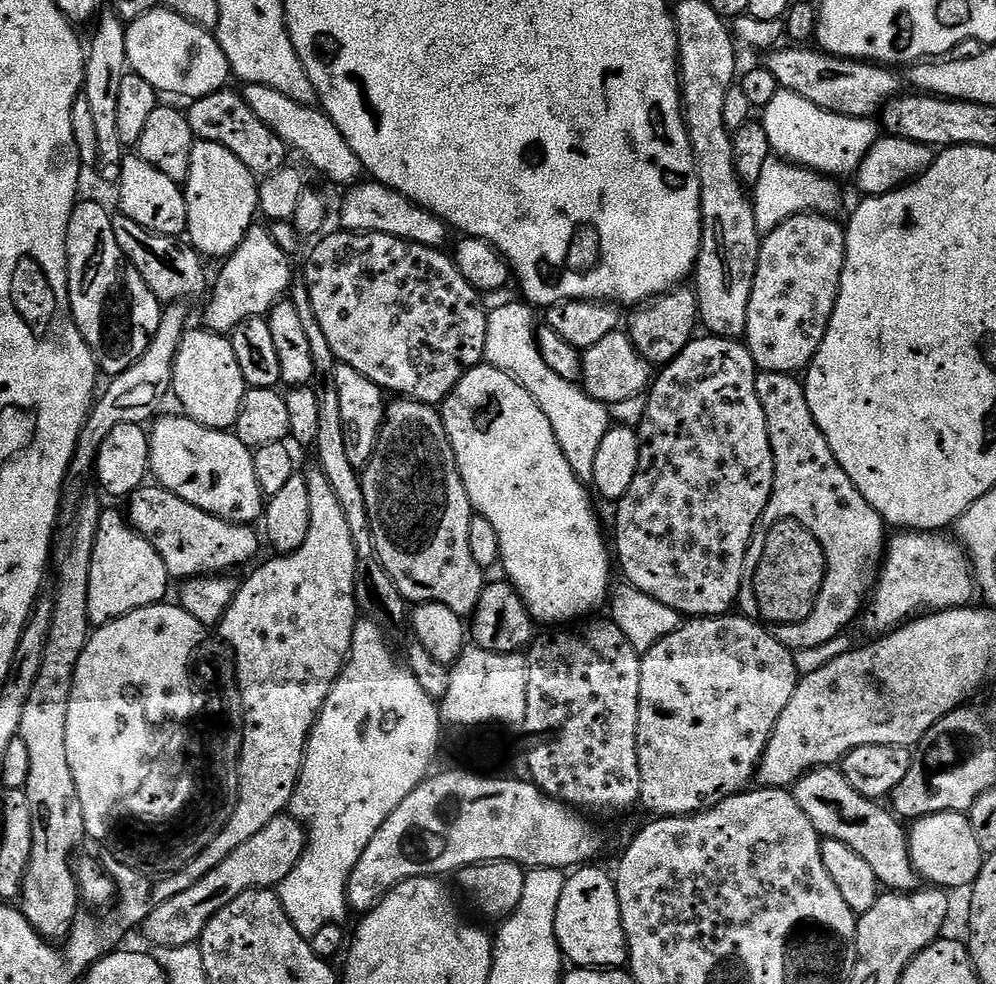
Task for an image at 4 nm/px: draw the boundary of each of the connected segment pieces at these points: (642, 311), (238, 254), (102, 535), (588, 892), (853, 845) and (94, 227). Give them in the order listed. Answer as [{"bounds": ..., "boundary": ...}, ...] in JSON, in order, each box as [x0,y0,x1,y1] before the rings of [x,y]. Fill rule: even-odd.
[{"bounds":[626,286,700,366],"boundary":[[[677,286],[670,292],[664,292],[652,300],[635,305],[631,312],[632,317],[629,320],[627,317],[626,320],[626,331],[638,354],[649,366],[663,366],[678,358],[678,354],[686,350],[686,346],[698,332],[700,307],[695,291],[688,286]]]},{"bounds":[203,226,294,334],"boundary":[[[254,226],[242,238],[238,250],[223,261],[220,273],[214,276],[214,283],[207,297],[208,305],[204,308],[203,327],[209,332],[231,334],[242,322],[253,318],[267,317],[273,304],[285,299],[291,289],[294,273],[292,273],[290,256],[274,242],[271,231],[267,227]]]},{"bounds":[86,511,170,625],"boundary":[[[101,511],[86,590],[89,625],[109,624],[134,610],[161,603],[167,597],[164,595],[168,592],[168,584],[170,585],[170,577],[166,562],[162,562],[158,550],[154,550],[154,546],[150,546],[150,542],[142,538],[142,534],[129,526],[127,515],[123,511]]]},{"bounds":[556,866,628,968],"boundary":[[[580,866],[565,879],[562,898],[558,898],[556,941],[569,965],[578,968],[624,968],[628,962],[628,943],[620,917],[616,881],[596,866]]]},{"bounds":[791,767,921,892],"boundary":[[[839,767],[814,768],[800,777],[791,789],[792,797],[802,806],[806,818],[814,822],[814,830],[826,840],[846,842],[854,854],[870,862],[870,870],[885,889],[894,892],[914,892],[921,887],[920,875],[912,869],[908,857],[908,834],[905,825],[883,803],[867,800],[850,782],[846,782]]]},{"bounds":[66,199,162,377],"boundary":[[[81,199],[70,214],[70,226],[66,230],[66,250],[68,251],[68,301],[72,307],[72,317],[94,354],[96,367],[101,373],[108,372],[109,377],[130,370],[146,354],[146,346],[154,338],[158,330],[162,305],[158,298],[142,282],[142,274],[134,270],[134,266],[122,254],[122,246],[118,246],[118,238],[114,238],[112,225],[113,213],[107,212],[96,200]]]}]

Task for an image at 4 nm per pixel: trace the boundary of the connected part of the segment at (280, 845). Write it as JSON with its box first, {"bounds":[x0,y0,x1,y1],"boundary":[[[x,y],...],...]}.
{"bounds":[142,814,306,948],"boundary":[[[287,814],[275,816],[266,822],[262,830],[258,830],[258,834],[254,834],[254,838],[250,838],[250,842],[238,846],[238,850],[234,850],[226,862],[210,870],[206,878],[194,882],[190,890],[170,898],[170,902],[162,902],[156,907],[154,914],[150,914],[150,918],[146,918],[142,925],[142,933],[149,940],[149,945],[152,948],[169,948],[197,943],[210,918],[214,918],[218,910],[230,906],[238,894],[255,888],[272,890],[279,886],[294,870],[294,866],[298,866],[305,843],[306,829],[303,824]]]}

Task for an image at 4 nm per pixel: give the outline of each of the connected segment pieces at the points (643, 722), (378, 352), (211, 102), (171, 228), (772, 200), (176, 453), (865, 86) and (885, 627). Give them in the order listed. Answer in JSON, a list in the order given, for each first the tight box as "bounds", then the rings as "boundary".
[{"bounds":[636,614,798,818],"boundary":[[[743,614],[692,618],[681,623],[680,627],[668,637],[662,638],[648,652],[643,653],[640,662],[638,732],[636,734],[636,753],[640,771],[640,804],[648,807],[653,812],[651,815],[656,818],[691,816],[712,807],[726,796],[734,796],[738,792],[745,791],[753,783],[756,770],[760,767],[760,759],[764,757],[764,751],[770,742],[770,734],[774,734],[774,726],[778,718],[782,718],[782,710],[786,710],[786,702],[794,698],[797,683],[798,671],[793,649],[778,642],[778,638],[768,633],[763,624],[757,624]]]},{"bounds":[302,230,488,406],"boundary":[[[343,230],[329,231],[323,238],[317,239],[316,244],[312,248],[312,253],[308,256],[308,261],[304,264],[304,273],[302,279],[306,290],[310,294],[310,306],[314,306],[314,318],[318,318],[318,326],[322,326],[322,334],[326,334],[326,342],[330,342],[330,350],[335,354],[337,361],[346,366],[350,366],[354,370],[358,370],[358,374],[362,374],[366,378],[370,378],[370,382],[374,382],[380,388],[383,388],[385,393],[395,394],[397,397],[405,400],[417,400],[423,404],[431,404],[433,406],[443,405],[444,399],[454,390],[454,386],[458,386],[458,382],[468,372],[470,368],[477,368],[484,360],[484,351],[486,350],[486,322],[488,321],[488,309],[485,308],[481,293],[474,290],[474,286],[470,286],[470,282],[466,282],[466,278],[462,278],[462,274],[458,270],[456,261],[452,259],[447,251],[437,248],[429,248],[426,245],[416,244],[414,242],[406,242],[402,238],[394,238],[390,234],[374,234],[373,232],[345,232]]]},{"bounds":[186,90,290,178],"boundary":[[[221,90],[212,92],[208,96],[197,96],[186,108],[186,115],[190,122],[190,130],[196,140],[218,142],[218,146],[226,146],[242,166],[250,169],[257,178],[268,176],[279,168],[285,167],[287,156],[290,156],[288,145],[270,130],[250,106],[246,106],[243,95],[239,91],[228,92]]]},{"bounds":[120,154,188,237],"boundary":[[[139,154],[125,155],[120,162],[120,208],[126,218],[134,218],[138,226],[163,236],[183,237],[188,230],[186,218],[186,198],[181,185],[176,184],[162,170],[154,170],[150,162],[143,160]]]},{"bounds":[750,158,840,234],"boundary":[[[779,158],[768,160],[750,192],[757,230],[761,234],[770,233],[795,216],[835,217],[840,208],[840,188],[836,184],[839,183],[835,179],[825,178],[821,173],[801,168],[798,164],[789,164]]]},{"bounds":[148,414,266,525],"boundary":[[[183,414],[164,415],[157,415],[151,421],[148,432],[148,470],[151,479],[159,487],[170,490],[178,498],[190,502],[190,506],[198,506],[198,510],[209,512],[211,516],[228,520],[231,524],[255,525],[264,515],[266,497],[254,474],[253,449],[247,448],[231,431],[207,428]]]},{"bounds":[766,46,901,118],"boundary":[[[816,46],[784,47],[777,47],[767,53],[766,66],[770,74],[774,74],[774,78],[783,91],[798,94],[798,98],[806,98],[806,102],[814,102],[814,106],[822,106],[822,110],[830,110],[834,114],[854,118],[872,118],[895,96],[901,95],[900,80],[892,73],[895,71],[891,67],[874,64],[867,60],[845,60],[842,56],[829,56],[827,52]]]},{"bounds":[862,530,978,634],"boundary":[[[900,530],[895,535],[887,541],[878,579],[862,612],[866,631],[887,634],[909,618],[944,612],[948,608],[967,608],[977,599],[978,581],[972,571],[972,561],[959,540],[944,530]]]}]

